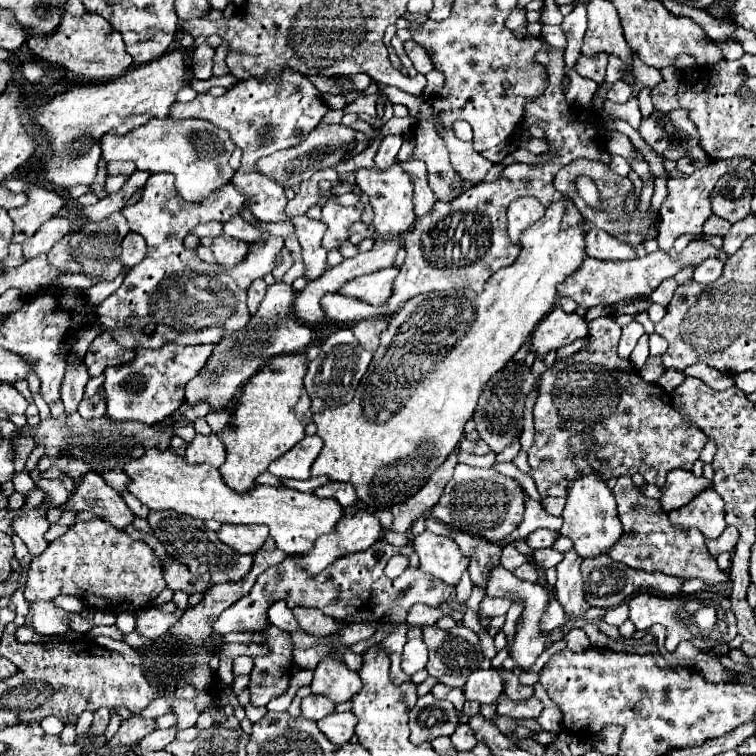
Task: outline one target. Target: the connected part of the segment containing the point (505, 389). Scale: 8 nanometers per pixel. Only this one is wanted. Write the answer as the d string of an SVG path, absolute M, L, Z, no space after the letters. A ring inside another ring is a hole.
M511 360L501 372L493 374L493 378L485 384L483 392L479 394L473 422L475 422L475 430L485 440L485 444L491 448L491 452L495 454L503 452L507 446L511 446L521 436L525 400L535 390L535 382L537 378L525 362L517 364L515 360Z

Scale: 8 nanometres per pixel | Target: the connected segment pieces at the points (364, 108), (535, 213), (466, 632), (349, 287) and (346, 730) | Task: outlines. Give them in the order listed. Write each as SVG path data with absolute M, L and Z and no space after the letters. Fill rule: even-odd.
M379 90L377 94L374 94L371 96L360 96L356 100L354 100L352 103L347 105L345 108L343 108L342 110L344 114L365 113L375 118L377 117L377 111L376 111L377 99L381 93L382 92Z
M517 198L517 200L513 200L509 204L509 208L507 208L507 220L509 220L507 232L509 232L509 238L515 244L519 244L521 234L533 222L543 218L543 214L545 214L545 206L537 198Z
M423 626L423 640L429 646L429 676L441 678L445 674L471 674L483 662L479 638L473 630L453 626L441 630L437 626Z
M391 266L385 270L377 270L373 274L353 278L339 288L339 294L355 296L369 304L385 304L391 294L391 286L393 286L393 280L397 274L399 274L399 270L395 266Z
M333 712L323 720L319 720L317 728L329 738L329 742L333 742L335 746L341 746L349 742L349 738L353 736L355 724L357 724L357 718L351 712L343 712L343 714Z

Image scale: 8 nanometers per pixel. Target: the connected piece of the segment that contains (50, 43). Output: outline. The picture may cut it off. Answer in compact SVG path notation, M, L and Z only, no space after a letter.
M63 12L61 22L53 34L39 36L33 30L25 30L25 34L27 34L27 46L37 56L41 56L47 62L55 62L75 74L81 74L89 80L121 76L133 64L133 60L129 58L125 50L121 34L113 30L103 16L93 14L93 12L85 12L83 18Z

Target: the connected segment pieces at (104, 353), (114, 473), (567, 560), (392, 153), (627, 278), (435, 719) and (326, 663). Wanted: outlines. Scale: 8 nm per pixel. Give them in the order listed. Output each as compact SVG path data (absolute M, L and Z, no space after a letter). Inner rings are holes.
M101 332L91 344L84 357L84 362L89 376L99 376L103 374L105 366L109 364L123 364L129 362L133 358L133 350L127 350L123 346L119 346L109 332ZM117 360L117 362L113 362Z
M103 470L103 478L117 490L117 492L123 492L125 490L125 482L127 482L127 478L125 478L125 472L123 470Z
M569 550L565 552L563 562L557 564L557 584L555 584L555 596L561 602L561 606L565 608L565 612L569 614L583 614L589 604L585 600L585 592L583 592L583 576L581 576L581 566L583 558L575 552Z
M385 136L383 138L383 142L379 146L379 152L375 156L375 168L377 170L387 170L389 166L395 164L397 152L401 148L401 142L403 142L401 136Z
M703 240L691 242L685 248L685 254L677 262L671 260L669 254L665 254L661 250L651 252L643 258L629 260L629 262L601 262L597 258L585 258L585 262L581 264L581 270L577 270L577 274L573 274L565 282L561 282L561 286L557 286L557 292L561 296L571 296L583 308L593 308L599 304L611 306L623 298L647 298L665 278L675 276L677 270L681 270L683 266L689 266L689 264L697 266L709 256L717 256L721 260L727 260L723 250L713 248L709 242L703 242Z
M433 694L419 696L417 704L409 712L411 742L423 744L437 736L451 736L455 726L455 706L447 700L437 700Z
M329 654L317 664L311 690L313 694L329 696L333 702L347 702L353 694L357 694L357 690L361 690L361 678L357 672L349 670L345 662Z

